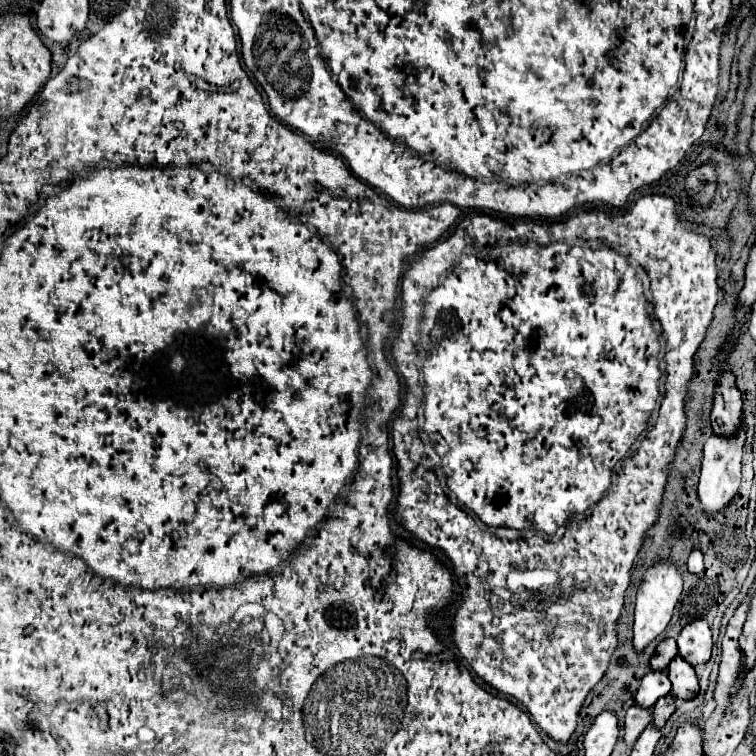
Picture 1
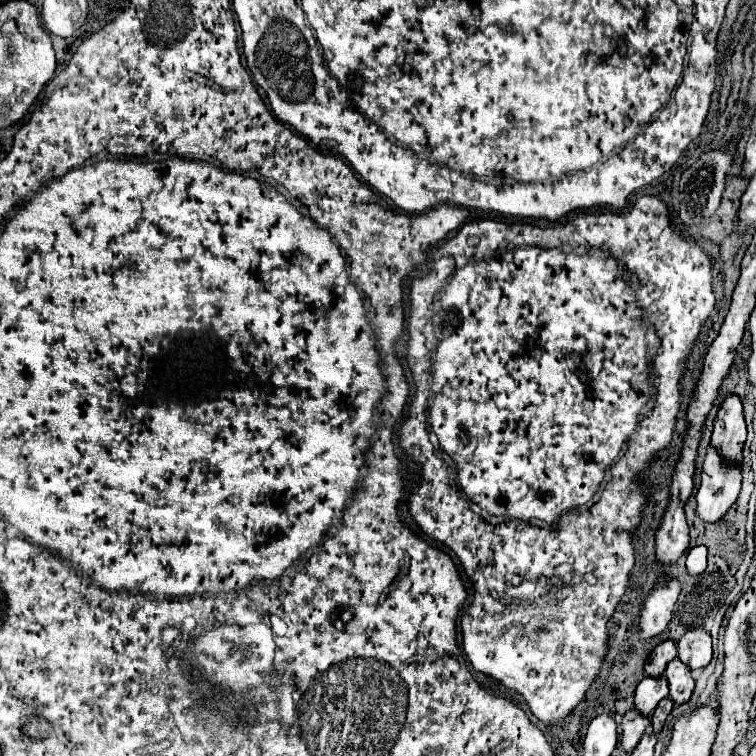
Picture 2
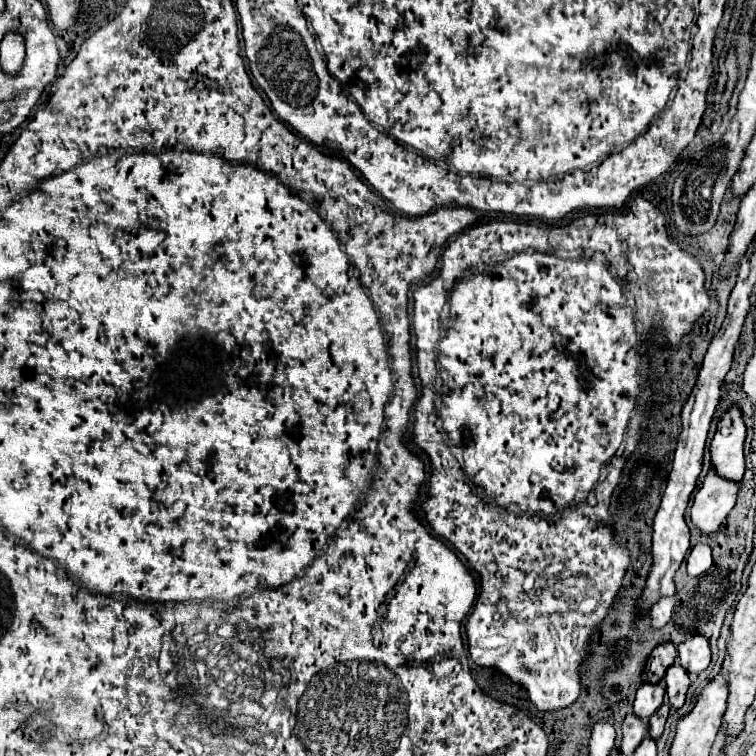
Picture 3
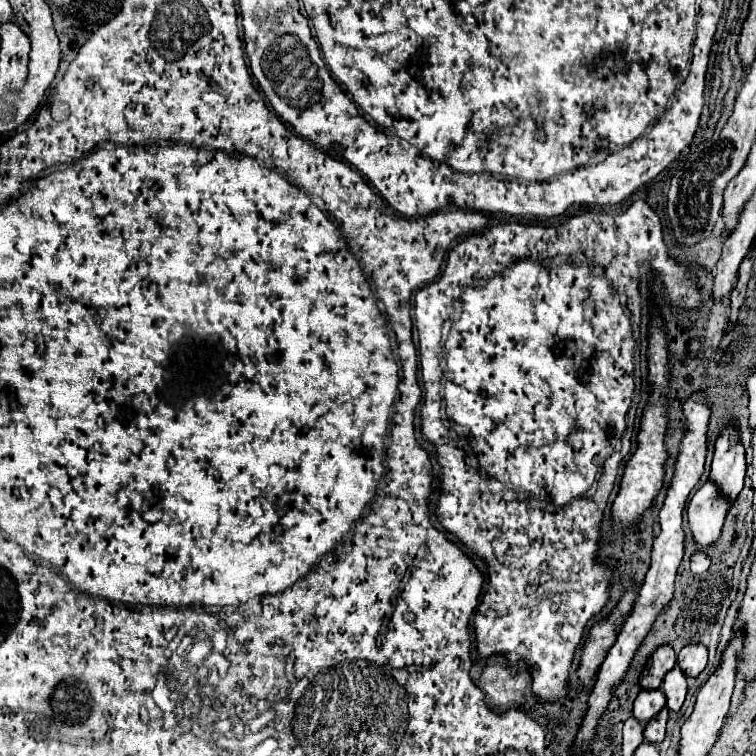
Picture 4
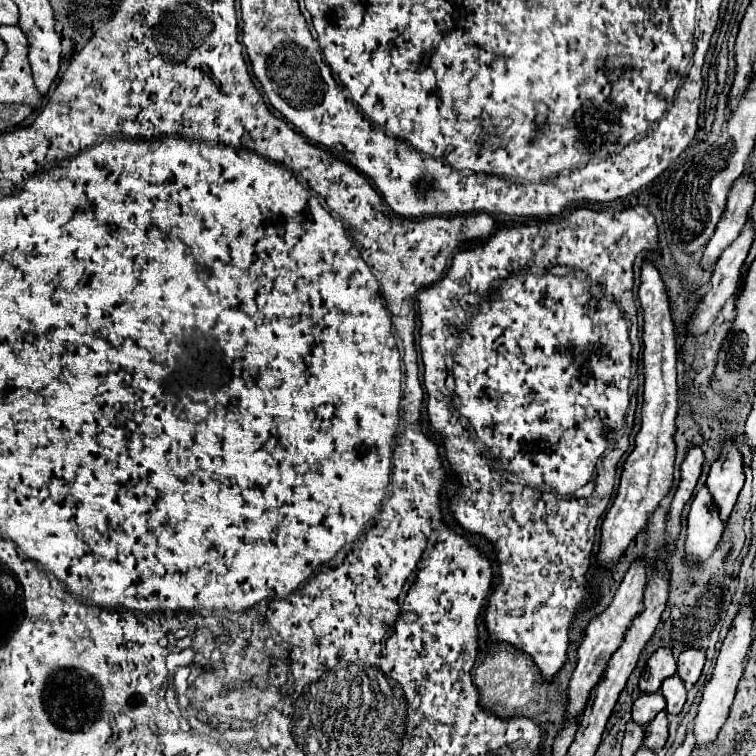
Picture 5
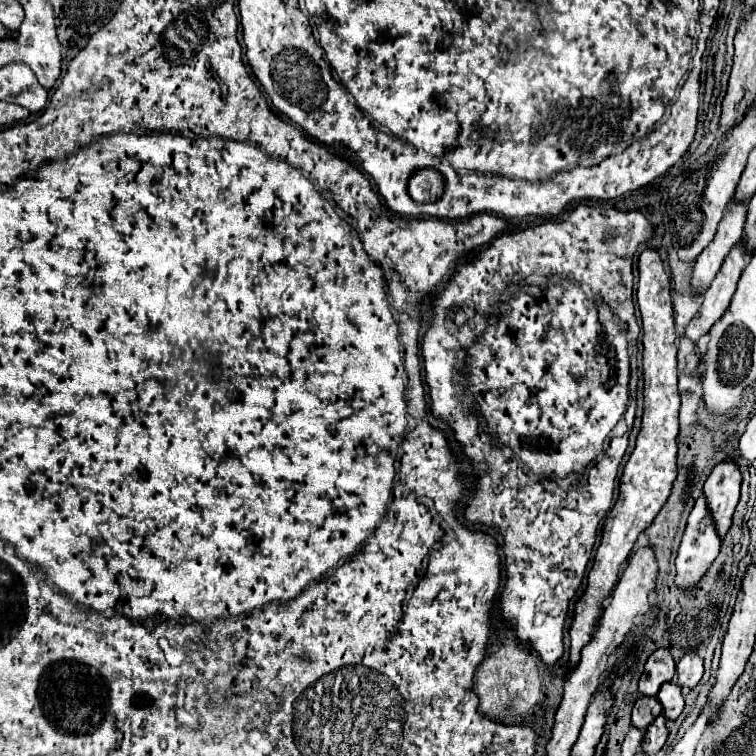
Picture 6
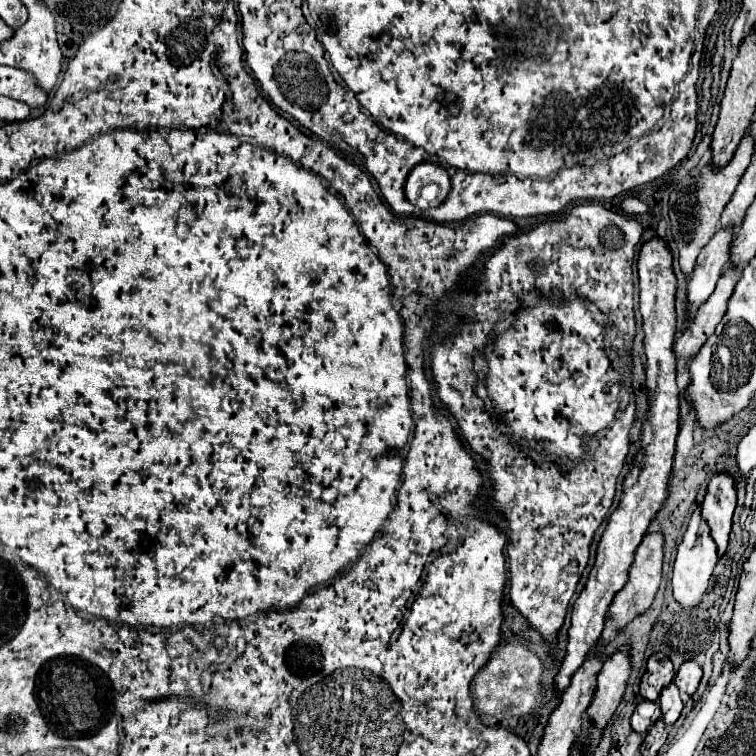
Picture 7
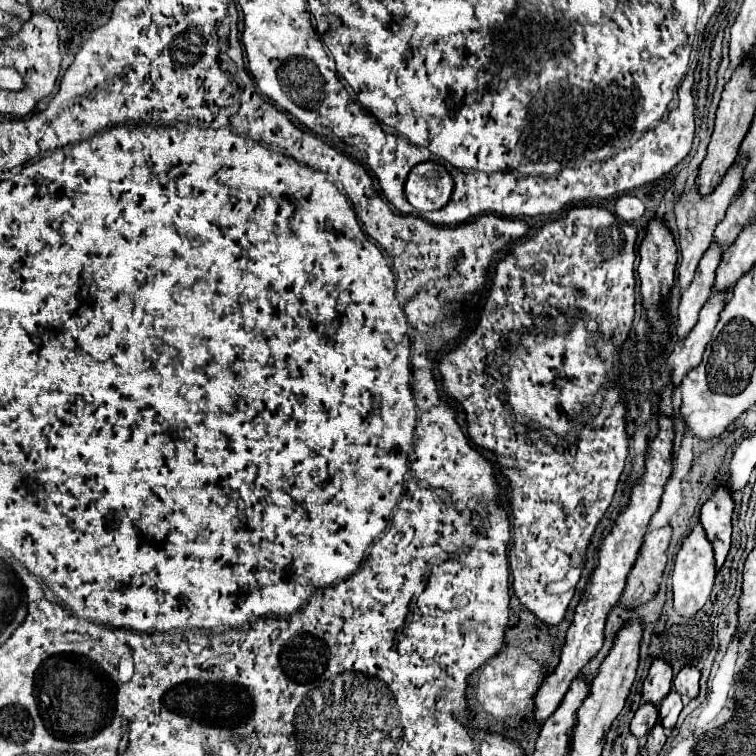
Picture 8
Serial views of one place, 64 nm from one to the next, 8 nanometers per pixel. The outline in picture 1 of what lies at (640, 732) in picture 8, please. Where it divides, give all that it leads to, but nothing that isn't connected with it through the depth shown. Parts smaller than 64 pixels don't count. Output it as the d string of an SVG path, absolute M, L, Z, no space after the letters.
M648 672L642 682L640 682L640 688L636 692L636 704L642 706L642 708L652 708L658 698L670 694L670 680L666 676L666 672Z

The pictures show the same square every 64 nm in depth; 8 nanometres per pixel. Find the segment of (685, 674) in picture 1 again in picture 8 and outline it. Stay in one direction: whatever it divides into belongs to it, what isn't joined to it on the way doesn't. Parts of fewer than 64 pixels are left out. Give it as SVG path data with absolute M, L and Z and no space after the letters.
M672 690L672 692L662 700L662 704L660 704L660 708L658 708L660 724L662 724L666 730L674 730L680 712L682 712L682 700L680 700L680 694Z

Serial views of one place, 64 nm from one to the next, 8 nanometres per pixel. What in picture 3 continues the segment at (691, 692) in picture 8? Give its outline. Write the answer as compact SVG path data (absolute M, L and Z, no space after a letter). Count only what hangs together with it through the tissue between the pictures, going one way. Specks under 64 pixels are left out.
M692 636L678 646L678 662L688 674L700 674L710 664L710 646L704 636Z

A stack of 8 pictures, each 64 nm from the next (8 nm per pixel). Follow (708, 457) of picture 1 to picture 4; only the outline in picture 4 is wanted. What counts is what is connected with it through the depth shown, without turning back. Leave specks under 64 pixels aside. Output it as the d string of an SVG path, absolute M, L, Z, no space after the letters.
M706 482L700 490L696 490L688 506L688 524L700 550L708 550L720 538L728 510L728 502L718 496L712 482Z

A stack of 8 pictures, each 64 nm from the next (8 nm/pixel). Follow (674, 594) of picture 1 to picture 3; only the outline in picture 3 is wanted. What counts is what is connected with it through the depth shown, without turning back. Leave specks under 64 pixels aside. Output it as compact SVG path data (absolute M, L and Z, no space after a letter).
M670 596L670 598L660 598L660 600L652 606L652 610L650 610L650 620L652 620L652 626L654 626L654 628L662 628L662 626L670 620L674 600L676 600L674 596Z

